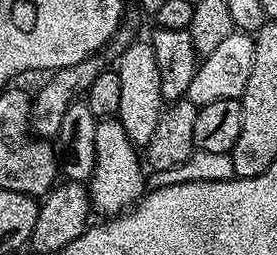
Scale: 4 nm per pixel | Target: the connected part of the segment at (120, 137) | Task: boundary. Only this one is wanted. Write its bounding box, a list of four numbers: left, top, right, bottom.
[87,116,147,215]

